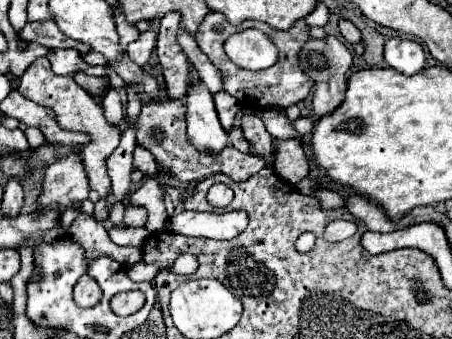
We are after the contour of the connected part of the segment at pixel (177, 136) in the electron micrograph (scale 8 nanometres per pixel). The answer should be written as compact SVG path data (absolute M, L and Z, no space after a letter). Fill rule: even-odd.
M150 101L142 107L138 119L138 145L146 147L156 159L180 159L180 143L186 141L186 121L184 121L184 101ZM156 131L162 131L162 139L156 139Z

